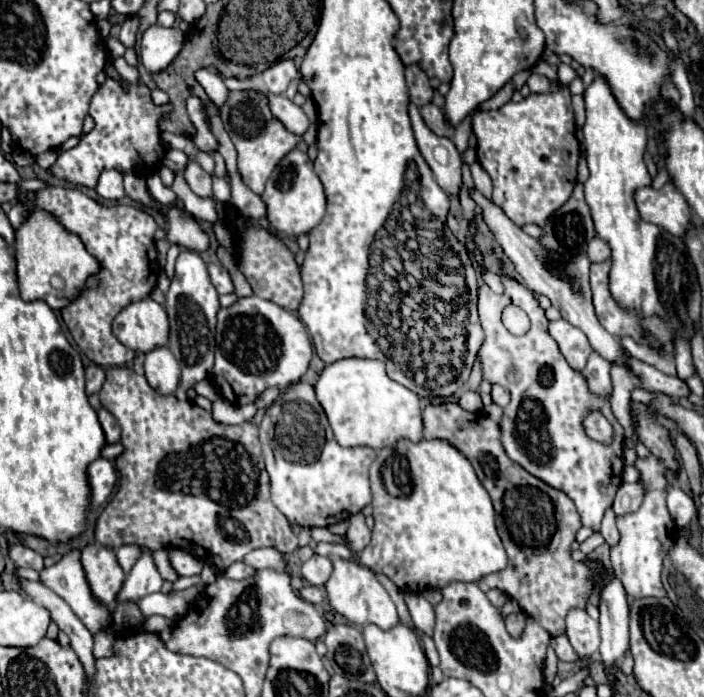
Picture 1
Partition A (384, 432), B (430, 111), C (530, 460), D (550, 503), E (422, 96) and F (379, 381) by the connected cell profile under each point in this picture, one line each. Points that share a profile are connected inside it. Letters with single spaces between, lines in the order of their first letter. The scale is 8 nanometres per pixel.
A F
B
C
D
E

